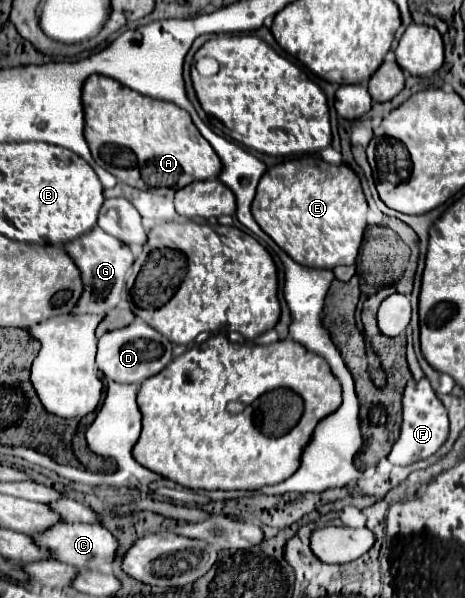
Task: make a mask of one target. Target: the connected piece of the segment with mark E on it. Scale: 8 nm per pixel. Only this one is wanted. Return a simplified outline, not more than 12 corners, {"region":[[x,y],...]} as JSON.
{"region":[[348,165],[264,173],[252,209],[296,263],[356,263],[368,203]]}

